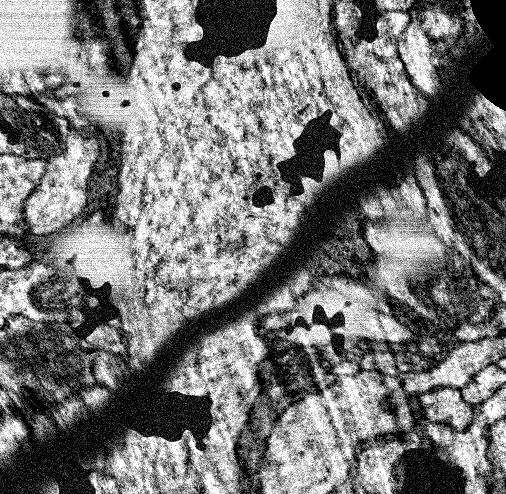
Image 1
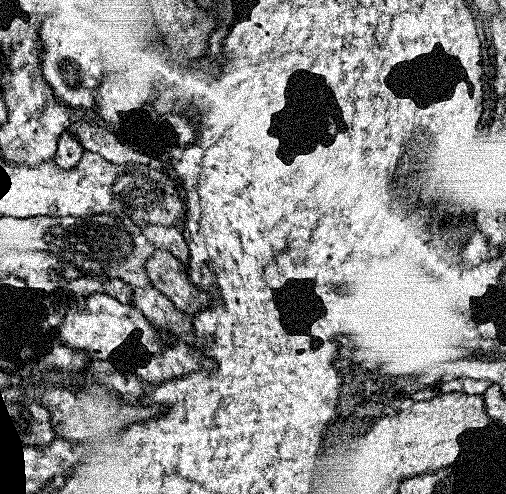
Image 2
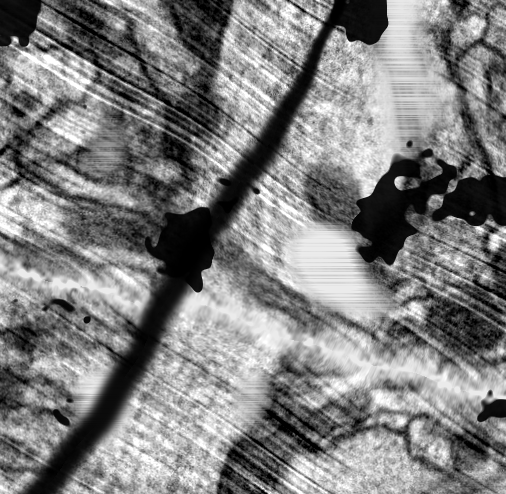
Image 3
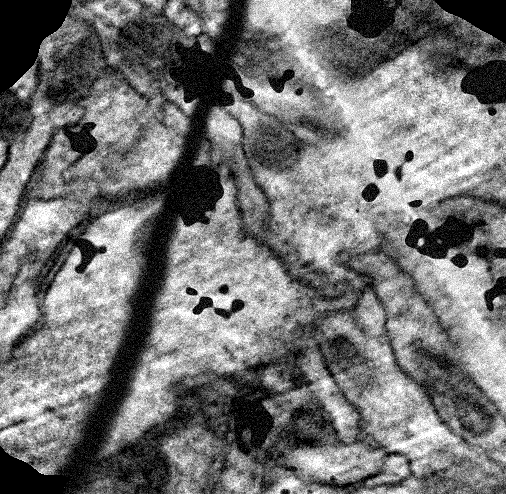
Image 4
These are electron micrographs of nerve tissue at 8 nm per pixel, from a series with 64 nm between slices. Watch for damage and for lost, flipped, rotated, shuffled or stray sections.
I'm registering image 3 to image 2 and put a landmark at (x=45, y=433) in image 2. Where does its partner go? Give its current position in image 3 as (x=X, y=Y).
(x=12, y=463)

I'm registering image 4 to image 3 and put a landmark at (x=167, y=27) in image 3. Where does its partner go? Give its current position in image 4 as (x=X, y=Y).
(x=174, y=487)

